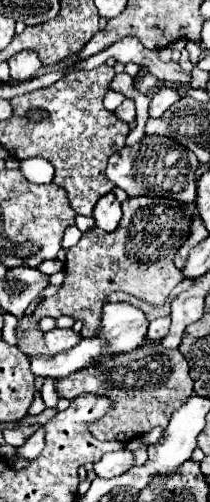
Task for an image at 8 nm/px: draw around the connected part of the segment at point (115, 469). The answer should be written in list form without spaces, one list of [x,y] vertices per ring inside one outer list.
[[[119,450],[119,452],[109,452],[105,454],[95,466],[93,472],[99,478],[117,478],[123,472],[127,472],[133,466],[133,454],[129,450]]]

